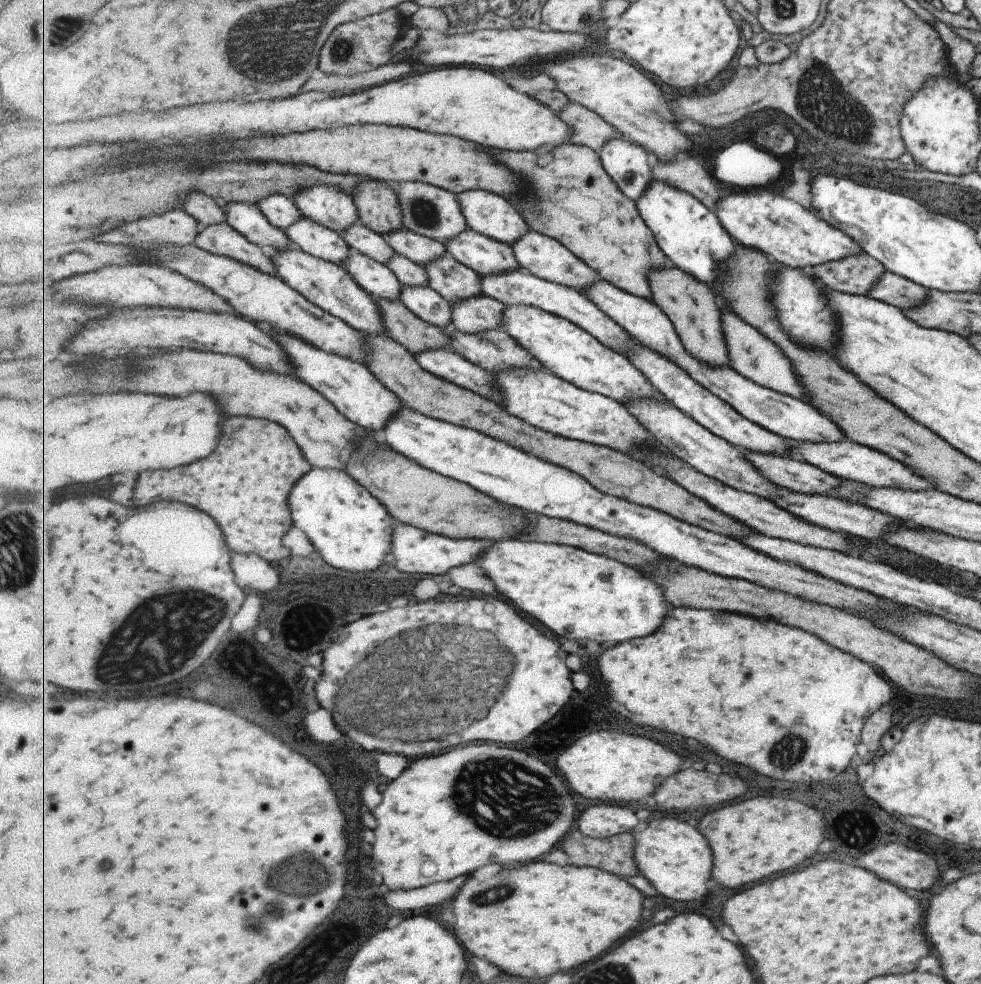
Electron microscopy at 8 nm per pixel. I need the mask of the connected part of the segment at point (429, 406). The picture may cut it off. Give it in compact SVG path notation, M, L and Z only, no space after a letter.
M365 332L363 334L368 349L365 358L366 367L389 390L393 390L409 408L417 410L425 416L433 417L435 420L477 430L485 436L507 442L507 444L511 444L511 446L519 448L527 454L541 458L541 460L576 472L579 476L583 476L585 480L591 482L593 488L597 488L597 490L601 490L609 496L628 500L633 504L645 506L645 508L653 508L657 512L664 512L673 516L673 518L677 518L677 520L687 522L687 524L693 524L693 526L699 526L703 530L716 532L740 541L753 534L753 529L747 524L727 516L725 512L715 508L715 506L709 506L705 500L697 498L697 495L683 488L681 484L677 484L677 482L646 465L643 461L608 446L569 439L541 430L541 428L509 414L497 402L425 371L419 365L415 355L388 335Z

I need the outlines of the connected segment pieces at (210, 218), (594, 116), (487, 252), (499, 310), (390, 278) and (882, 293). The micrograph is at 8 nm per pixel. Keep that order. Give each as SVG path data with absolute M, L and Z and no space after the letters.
M191 192L185 198L182 209L196 218L203 227L228 222L227 205L203 192Z
M574 101L570 102L570 106L559 114L576 130L576 134L570 139L577 145L587 146L597 153L612 139L615 139L617 134L623 136L599 113L595 113Z
M471 228L444 244L449 254L459 263L475 270L479 275L505 273L521 268L511 245L484 236Z
M485 294L458 301L452 306L452 324L463 333L478 334L502 328L506 306Z
M351 248L342 267L371 296L400 301L403 284L384 263Z
M889 271L881 274L866 295L903 310L913 310L927 302L927 289Z

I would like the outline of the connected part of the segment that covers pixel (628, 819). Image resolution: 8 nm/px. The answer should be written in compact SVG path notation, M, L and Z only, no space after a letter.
M597 802L582 812L578 828L584 836L594 839L608 839L611 836L631 833L641 827L637 814L621 804Z

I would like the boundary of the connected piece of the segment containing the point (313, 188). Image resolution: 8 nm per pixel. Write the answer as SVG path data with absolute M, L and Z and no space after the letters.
M315 183L299 187L294 200L305 217L339 234L360 220L353 196L339 185Z

